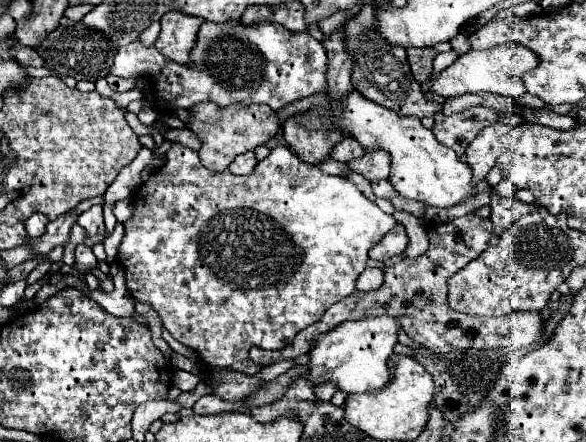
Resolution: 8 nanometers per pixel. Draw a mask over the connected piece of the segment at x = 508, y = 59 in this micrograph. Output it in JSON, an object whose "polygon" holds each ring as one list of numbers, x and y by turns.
{"polygon":[[516,42,502,44,502,46,490,48,490,50,482,50,482,52,470,50,468,54,458,56,458,60,450,68,446,68,438,76,434,76,432,92,440,94,444,98,454,98,454,96,470,94,470,92,494,92,494,94,502,94,502,96,510,96,510,98,520,98,522,94,528,92,524,88,522,76,524,76,524,72,536,68,536,64,540,64,540,58,532,50,528,50]]}

